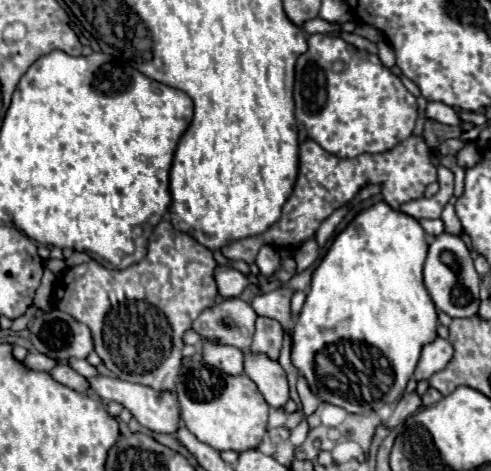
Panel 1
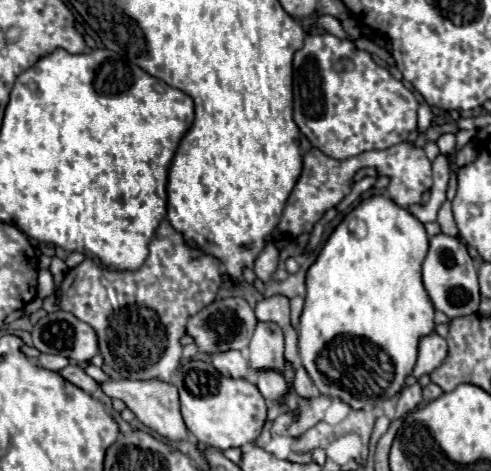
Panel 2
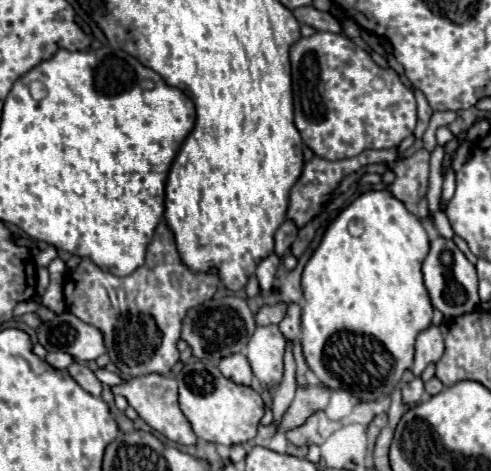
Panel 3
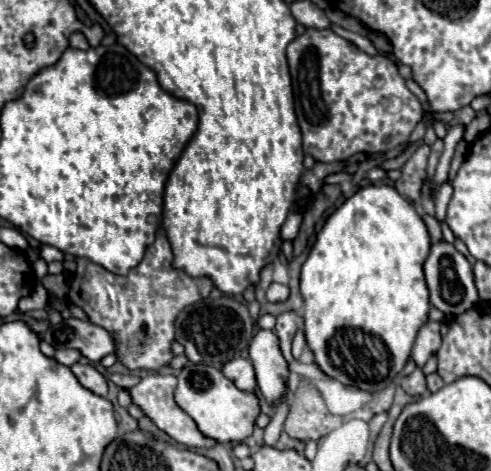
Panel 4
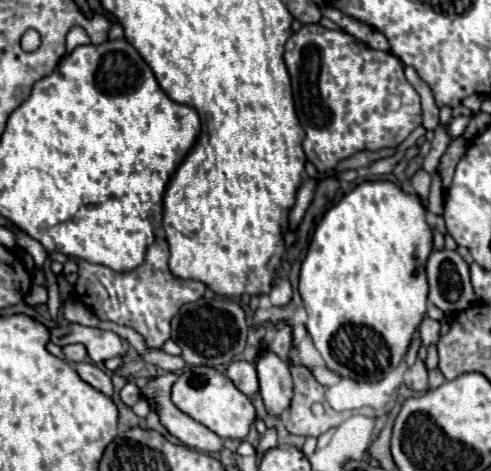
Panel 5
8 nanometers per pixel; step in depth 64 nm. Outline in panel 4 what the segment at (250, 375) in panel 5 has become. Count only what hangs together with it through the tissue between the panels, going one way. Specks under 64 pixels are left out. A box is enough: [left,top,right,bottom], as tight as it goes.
[222,356,256,392]

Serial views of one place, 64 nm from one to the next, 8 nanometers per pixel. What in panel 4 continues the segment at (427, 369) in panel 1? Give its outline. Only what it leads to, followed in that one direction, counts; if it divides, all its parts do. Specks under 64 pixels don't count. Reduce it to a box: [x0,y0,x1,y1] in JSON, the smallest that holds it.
[412,320,442,368]

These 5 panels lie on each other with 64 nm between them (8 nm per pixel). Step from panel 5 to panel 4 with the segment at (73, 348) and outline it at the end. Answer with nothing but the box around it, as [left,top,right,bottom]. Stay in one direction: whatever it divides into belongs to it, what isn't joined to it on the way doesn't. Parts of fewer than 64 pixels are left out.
[54,350,82,366]

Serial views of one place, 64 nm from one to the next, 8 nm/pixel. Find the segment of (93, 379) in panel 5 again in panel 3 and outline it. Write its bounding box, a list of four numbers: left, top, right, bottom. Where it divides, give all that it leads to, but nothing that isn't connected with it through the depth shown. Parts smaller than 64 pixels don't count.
[68,362,102,396]

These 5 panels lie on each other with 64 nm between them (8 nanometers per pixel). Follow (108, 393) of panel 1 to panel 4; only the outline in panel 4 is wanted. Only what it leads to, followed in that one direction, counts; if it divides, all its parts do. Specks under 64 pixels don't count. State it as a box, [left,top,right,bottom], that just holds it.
[128,374,216,448]

